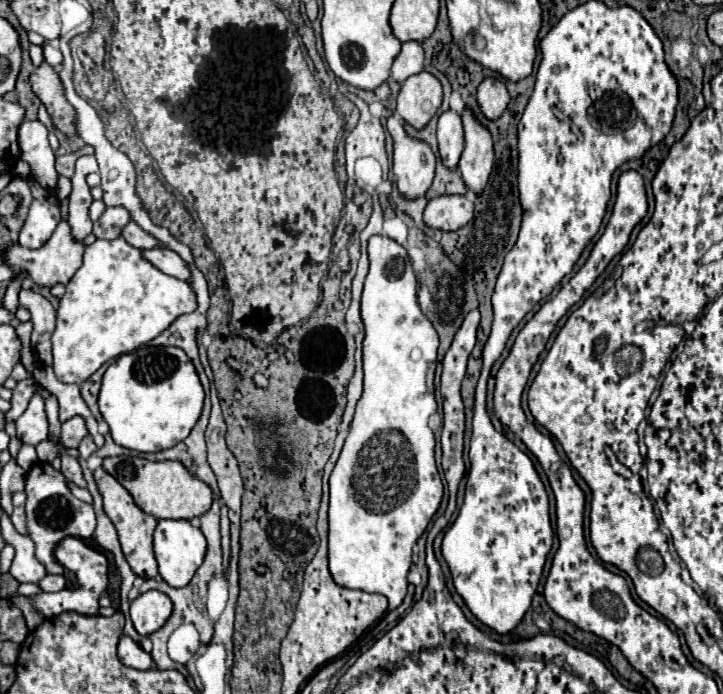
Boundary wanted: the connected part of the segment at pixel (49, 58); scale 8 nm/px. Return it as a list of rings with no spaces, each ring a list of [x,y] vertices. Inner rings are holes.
[[[46,43],[42,49],[44,49],[44,59],[46,59],[48,65],[52,65],[52,67],[62,65],[62,53],[56,47],[52,47],[50,43]]]

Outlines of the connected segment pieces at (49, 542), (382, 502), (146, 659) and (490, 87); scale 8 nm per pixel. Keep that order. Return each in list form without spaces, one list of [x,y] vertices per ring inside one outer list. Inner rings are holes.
[[[36,463],[26,475],[26,519],[32,541],[36,543],[36,557],[48,573],[62,573],[64,567],[54,559],[54,547],[64,537],[88,539],[96,529],[96,515],[92,505],[76,499],[64,475],[50,463]]]
[[[372,237],[368,241],[368,257],[370,257],[370,273],[366,277],[364,283],[364,293],[362,293],[362,321],[364,321],[364,329],[366,329],[366,337],[364,337],[364,393],[356,405],[356,413],[350,425],[350,433],[346,437],[344,449],[340,453],[340,459],[330,475],[330,549],[328,549],[328,559],[330,559],[330,573],[334,577],[334,581],[342,587],[348,589],[360,589],[366,593],[382,593],[388,597],[388,609],[396,609],[404,595],[406,595],[406,587],[408,587],[408,569],[412,565],[412,547],[418,541],[418,537],[426,531],[430,519],[434,517],[434,513],[438,511],[442,497],[444,497],[444,485],[436,467],[436,459],[434,459],[434,433],[428,427],[428,419],[432,413],[436,413],[436,399],[434,399],[434,371],[436,371],[436,349],[438,349],[438,337],[436,337],[436,329],[432,329],[432,321],[422,313],[418,297],[416,297],[416,289],[418,289],[418,281],[410,263],[410,257],[406,253],[406,249],[396,243],[390,237]]]
[[[122,635],[122,637],[120,637],[118,657],[120,657],[120,661],[122,661],[126,667],[140,669],[140,671],[148,671],[148,669],[152,669],[152,665],[154,665],[150,653],[146,653],[146,651],[144,651],[136,641],[132,641],[128,635]]]
[[[486,77],[478,87],[478,103],[480,103],[480,111],[488,119],[498,119],[506,109],[506,105],[510,103],[510,93],[504,81],[496,77]]]

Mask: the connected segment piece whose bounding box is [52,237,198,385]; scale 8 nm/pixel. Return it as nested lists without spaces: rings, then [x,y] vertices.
[[[116,237],[112,241],[96,239],[84,251],[84,263],[74,273],[70,283],[66,285],[66,293],[60,299],[58,307],[58,323],[52,335],[52,353],[54,353],[54,373],[62,383],[84,383],[96,369],[100,369],[106,361],[120,357],[138,349],[140,345],[158,337],[164,329],[168,329],[180,315],[194,313],[198,307],[196,293],[192,293],[190,283],[180,281],[176,277],[168,277],[160,269],[156,269],[150,261],[144,261],[140,249],[128,245],[124,237]]]

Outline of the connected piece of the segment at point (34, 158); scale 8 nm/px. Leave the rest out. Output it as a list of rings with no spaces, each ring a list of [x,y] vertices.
[[[40,119],[24,121],[18,129],[20,159],[30,165],[32,179],[44,189],[54,189],[58,173],[54,169],[54,151],[48,143],[48,129]]]

